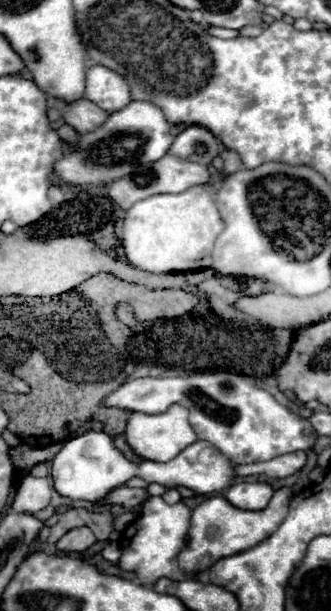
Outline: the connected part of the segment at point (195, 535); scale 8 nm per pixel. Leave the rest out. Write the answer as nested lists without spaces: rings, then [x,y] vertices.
[[[280,487],[280,489],[276,489],[268,507],[264,507],[260,511],[236,509],[222,495],[214,495],[206,501],[202,501],[192,511],[192,525],[188,531],[188,541],[186,541],[186,547],[178,555],[180,569],[192,577],[192,573],[202,573],[202,571],[210,569],[222,557],[230,557],[240,551],[256,547],[260,541],[268,539],[280,527],[280,523],[288,515],[290,499],[292,499],[292,487]]]

